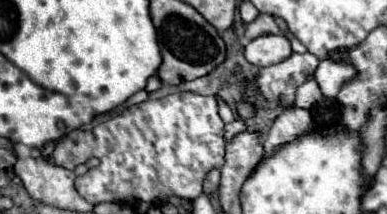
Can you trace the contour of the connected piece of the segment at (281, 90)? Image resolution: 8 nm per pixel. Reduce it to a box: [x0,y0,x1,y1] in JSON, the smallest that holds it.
[257,53,319,105]

